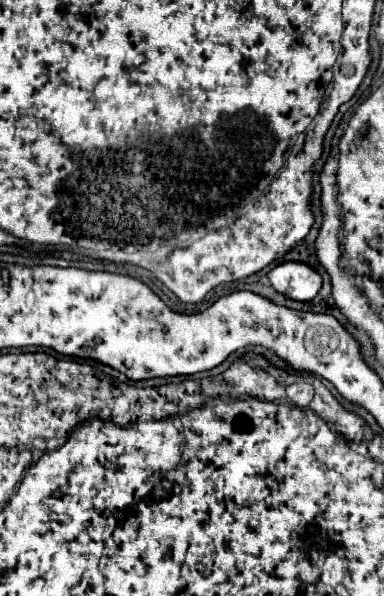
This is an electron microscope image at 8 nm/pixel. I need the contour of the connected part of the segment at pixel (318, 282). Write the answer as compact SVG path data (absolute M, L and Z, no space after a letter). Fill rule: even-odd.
M282 262L270 270L268 280L276 292L300 302L310 302L322 286L322 278L304 262Z

